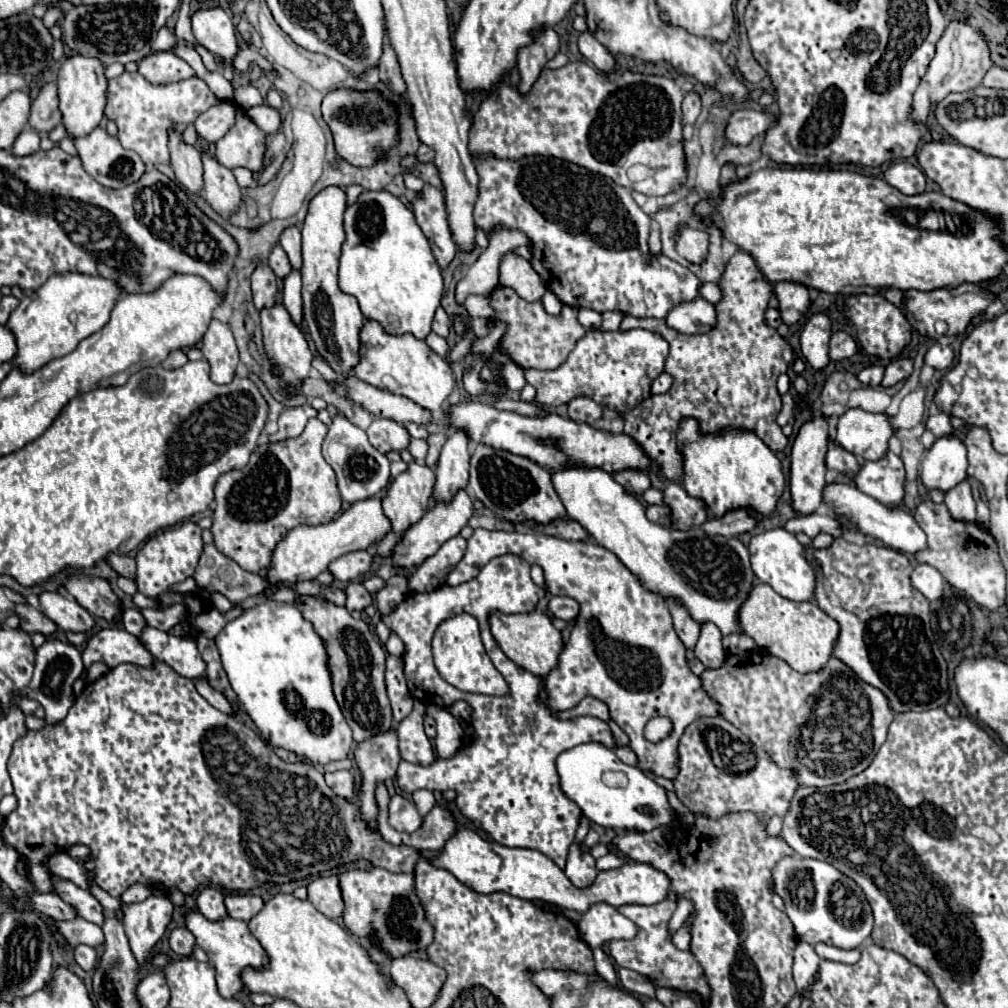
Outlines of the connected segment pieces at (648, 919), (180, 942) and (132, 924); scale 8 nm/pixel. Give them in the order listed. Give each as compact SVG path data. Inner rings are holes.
M667 897L661 903L655 905L621 905L617 911L625 917L629 917L639 933L631 941L611 941L611 957L619 967L633 969L647 977L655 987L671 987L681 991L693 991L693 993L709 993L707 979L703 977L703 971L699 969L699 963L695 963L687 951L675 949L671 943L671 935L667 933L667 921L671 919L675 911L675 897Z
M179 927L171 933L169 937L169 945L171 949L181 955L181 957L191 957L193 947L195 947L195 937L191 937L191 933L185 927Z
M149 895L141 903L123 903L121 911L131 951L137 963L145 963L171 921L173 903L169 897Z

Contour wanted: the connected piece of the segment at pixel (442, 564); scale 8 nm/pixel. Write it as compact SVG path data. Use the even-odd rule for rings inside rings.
M461 535L445 541L435 555L427 557L415 569L415 573L409 579L409 589L423 593L423 591L431 591L431 589L437 589L439 585L443 585L447 575L463 559L465 551L467 551L467 541Z

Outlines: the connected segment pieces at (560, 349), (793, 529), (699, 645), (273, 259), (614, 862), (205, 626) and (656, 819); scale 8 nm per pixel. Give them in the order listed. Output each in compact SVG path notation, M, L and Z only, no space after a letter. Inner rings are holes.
M495 287L489 295L489 305L495 309L491 321L501 321L507 327L499 345L521 369L557 369L563 363L563 357L567 357L571 351L571 345L575 345L575 341L587 331L577 321L575 307L563 305L559 315L549 315L541 301L529 303L521 299L511 287Z
M799 515L799 517L793 517L787 521L785 529L793 535L797 533L807 533L809 537L815 537L817 533L828 533L831 537L841 537L845 531L843 531L843 525L835 519L835 517L829 517L829 515Z
M701 623L701 635L699 641L695 643L695 657L705 665L705 667L719 667L723 665L725 659L725 649L721 645L721 631L713 623Z
M275 243L273 247L271 247L271 253L269 253L269 267L275 271L275 275L277 277L287 277L289 273L291 273L291 263L289 263L289 257L287 257L287 253L283 251L283 247L279 245L279 243Z
M609 851L607 855L597 859L597 869L599 871L607 871L607 869L615 869L615 867L619 867L623 863L625 863L625 859L621 855L617 855L615 851Z
M235 605L233 609L229 609L227 613L221 613L217 609L211 609L211 611L205 611L197 617L195 625L199 625L199 629L203 629L203 633L207 633L207 637L215 637L231 619L239 617L243 613L243 609L239 605Z
M581 743L577 747L571 747L557 755L555 767L559 773L559 785L567 799L579 805L583 815L597 825L615 829L615 831L627 831L627 829L639 829L639 831L651 831L653 827L665 825L669 827L673 823L673 815L669 813L669 801L665 795L665 789L651 781L641 769L621 763L615 757L615 751L609 749L603 743ZM605 771L623 771L627 773L629 785L625 789L613 789L607 787L601 781L601 775Z

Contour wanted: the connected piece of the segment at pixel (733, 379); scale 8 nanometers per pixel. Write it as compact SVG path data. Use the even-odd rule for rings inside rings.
M737 249L729 259L727 269L719 281L723 299L717 305L717 325L705 335L685 335L667 327L665 319L655 317L631 317L625 315L619 329L651 329L663 335L669 343L669 355L665 371L673 375L673 385L663 395L651 395L647 399L647 411L643 405L625 413L625 433L631 435L643 451L653 459L659 475L675 481L683 479L683 457L677 449L675 429L683 417L695 417L701 421L701 431L713 433L723 427L741 427L757 433L771 451L781 451L787 441L777 425L775 417L781 411L781 395L777 393L777 377L793 363L791 345L767 327L763 313L769 297L773 295L773 283L759 271L755 259Z

